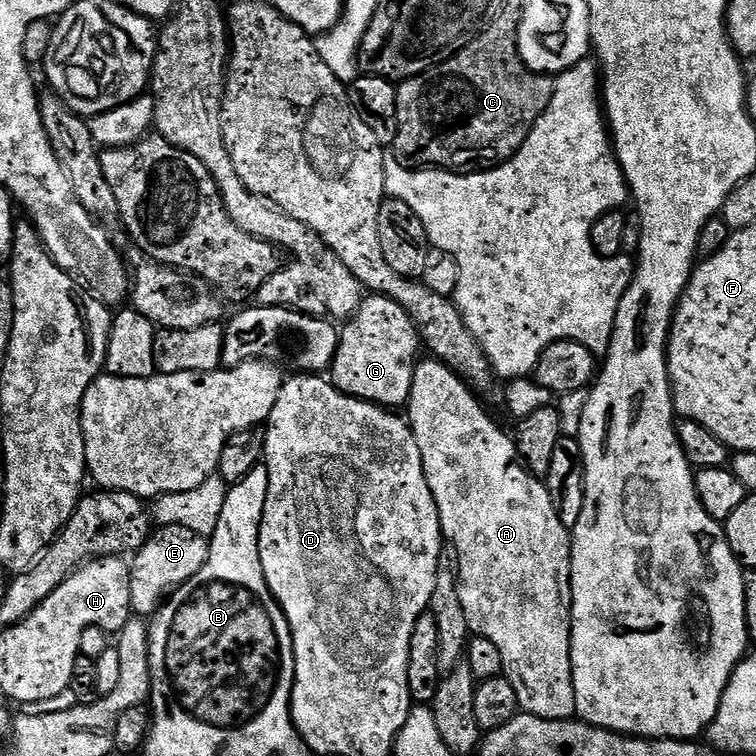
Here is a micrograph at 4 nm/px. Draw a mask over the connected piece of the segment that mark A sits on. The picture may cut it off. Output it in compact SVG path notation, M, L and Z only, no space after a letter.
M424 358L417 363L416 369L414 370L414 386L410 390L410 398L406 405L406 419L408 425L412 427L412 433L414 438L418 442L418 450L422 450L422 466L424 467L424 473L426 474L426 482L430 486L430 494L434 494L434 502L438 506L438 514L440 515L440 530L444 533L444 538L447 543L454 546L454 549L458 552L458 576L457 576L457 588L458 595L462 600L462 607L466 612L466 622L469 624L469 630L473 637L481 636L484 639L489 639L490 642L494 642L495 646L498 646L498 651L502 654L502 666L503 676L510 682L510 686L514 686L514 690L518 694L518 702L520 703L521 709L529 716L537 716L538 718L546 718L547 720L570 720L576 716L576 703L574 702L574 682L572 681L572 537L570 535L570 529L563 525L562 518L559 517L559 510L555 508L555 504L552 501L551 494L548 492L548 485L543 479L537 478L528 471L527 467L518 459L516 455L516 442L511 435L508 436L491 420L490 417L484 413L484 408L479 404L477 393L473 391L469 385L465 384L459 376L456 375L452 369L441 364L439 360L435 358Z

